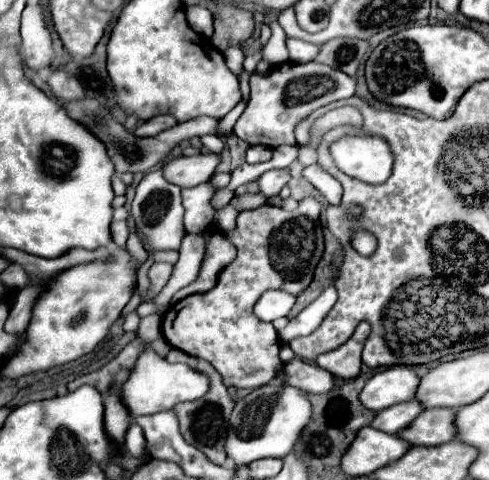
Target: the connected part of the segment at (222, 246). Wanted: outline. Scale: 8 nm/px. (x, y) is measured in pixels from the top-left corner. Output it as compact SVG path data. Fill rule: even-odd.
M211 225L205 231L205 239L207 239L207 255L205 255L205 263L199 271L199 277L191 285L179 289L173 295L173 303L181 301L187 295L205 293L205 291L213 289L217 279L219 279L219 273L237 257L235 245L215 225Z

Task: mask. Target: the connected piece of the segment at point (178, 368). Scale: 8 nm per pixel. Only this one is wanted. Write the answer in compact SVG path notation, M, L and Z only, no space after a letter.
M149 315L141 319L141 325L137 329L137 339L143 343L143 353L135 361L127 381L119 387L121 403L129 409L129 415L139 417L139 415L153 415L165 409L175 407L181 401L193 401L199 399L199 395L205 395L205 389L209 389L209 379L187 365L171 365L167 359L157 355L149 345L161 337L161 317L159 315Z

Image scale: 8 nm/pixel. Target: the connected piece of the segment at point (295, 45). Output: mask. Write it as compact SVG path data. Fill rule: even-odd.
M287 39L287 49L289 49L293 63L309 63L309 61L313 61L313 55L317 55L317 51L319 51L317 45L297 41L297 39Z

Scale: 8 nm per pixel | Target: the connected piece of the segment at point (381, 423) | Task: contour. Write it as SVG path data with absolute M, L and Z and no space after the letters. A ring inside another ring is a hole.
M415 399L405 401L405 403L397 403L395 407L389 407L389 409L383 409L379 413L375 413L375 417L371 421L371 427L379 429L383 433L395 435L399 429L407 427L421 411L423 411L423 407L417 405Z

